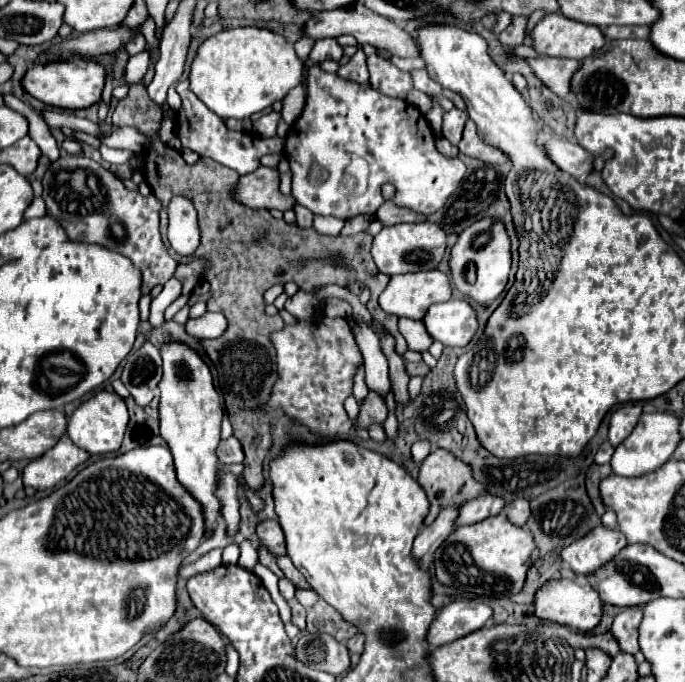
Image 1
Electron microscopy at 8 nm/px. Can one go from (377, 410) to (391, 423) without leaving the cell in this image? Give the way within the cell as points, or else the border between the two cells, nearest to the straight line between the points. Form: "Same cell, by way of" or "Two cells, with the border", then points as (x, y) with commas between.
Two cells, with the border (383, 424), (388, 416), (388, 408), (386, 405), (385, 398)

